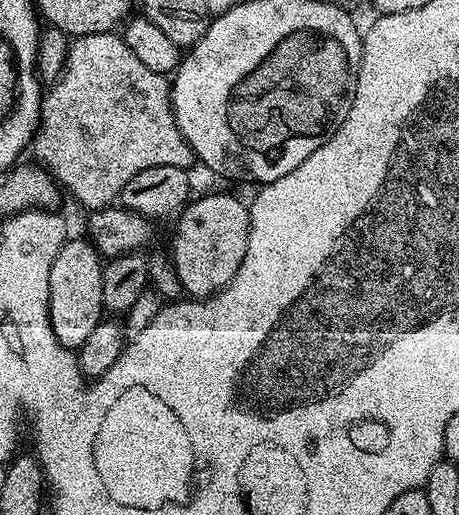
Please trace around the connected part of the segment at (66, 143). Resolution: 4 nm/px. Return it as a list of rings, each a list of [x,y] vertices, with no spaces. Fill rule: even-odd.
[[[110,32],[107,34],[88,34],[82,38],[73,38],[68,43],[65,56],[65,70],[60,74],[56,82],[52,83],[44,91],[41,99],[41,125],[37,127],[31,143],[31,154],[34,154],[36,161],[44,166],[58,186],[62,187],[66,195],[69,194],[81,206],[86,206],[86,211],[104,210],[106,206],[116,203],[121,197],[121,190],[139,172],[147,168],[163,168],[164,166],[174,166],[180,170],[188,171],[189,165],[194,165],[193,149],[187,144],[183,132],[179,130],[179,124],[173,115],[173,96],[171,93],[171,82],[166,75],[159,72],[151,72],[151,68],[146,68],[139,61],[139,56],[127,48],[124,37],[120,33]]]

